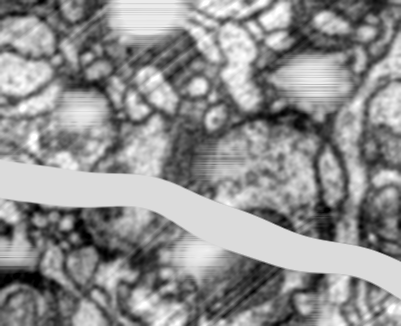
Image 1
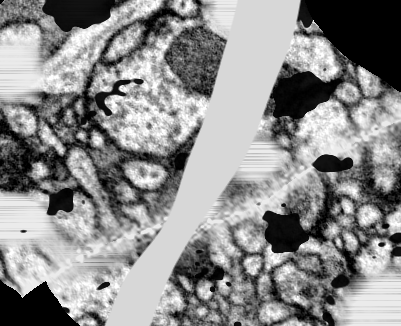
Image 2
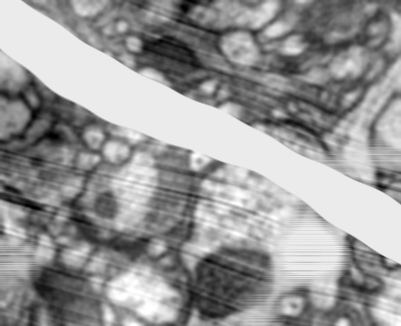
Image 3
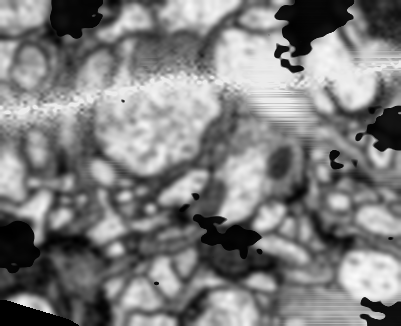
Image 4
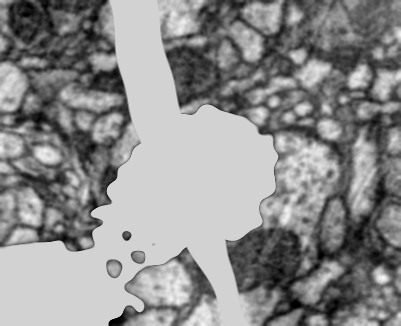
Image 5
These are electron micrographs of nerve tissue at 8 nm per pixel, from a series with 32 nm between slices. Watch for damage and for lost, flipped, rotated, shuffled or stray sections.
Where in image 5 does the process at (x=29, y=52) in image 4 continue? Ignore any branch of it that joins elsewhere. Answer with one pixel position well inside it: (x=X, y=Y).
(x=391, y=225)

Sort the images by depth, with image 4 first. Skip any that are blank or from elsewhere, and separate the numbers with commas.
4, 5, 2, 3, 1

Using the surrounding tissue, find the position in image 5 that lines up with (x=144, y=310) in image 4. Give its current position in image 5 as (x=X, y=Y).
(x=259, y=1)

